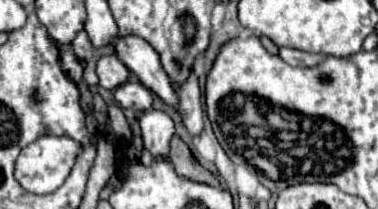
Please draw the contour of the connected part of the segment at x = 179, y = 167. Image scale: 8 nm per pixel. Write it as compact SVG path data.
M175 135L171 141L171 163L175 167L175 173L179 177L197 181L197 183L205 183L211 187L219 187L219 179L213 177L205 167L201 167L195 157L191 155L189 147Z

